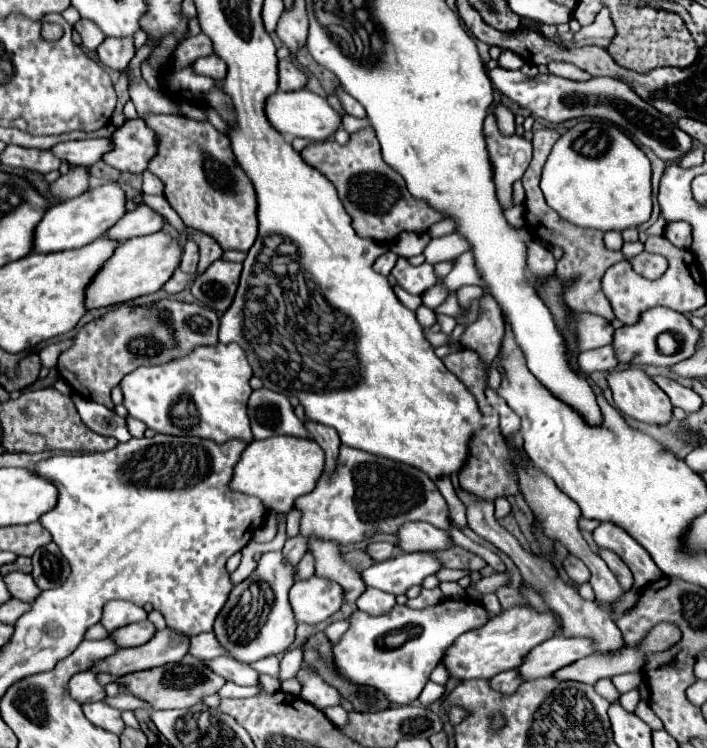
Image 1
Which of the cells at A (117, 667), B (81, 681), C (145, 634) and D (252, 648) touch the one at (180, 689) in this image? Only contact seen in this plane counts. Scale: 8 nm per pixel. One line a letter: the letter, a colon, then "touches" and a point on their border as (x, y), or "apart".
A: touches (141, 670)
B: touches (98, 681)
C: apart
D: apart

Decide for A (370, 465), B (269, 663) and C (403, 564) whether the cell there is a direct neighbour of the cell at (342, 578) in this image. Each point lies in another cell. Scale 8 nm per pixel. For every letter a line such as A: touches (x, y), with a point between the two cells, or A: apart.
A: touches (324, 540)
B: apart
C: touches (362, 580)

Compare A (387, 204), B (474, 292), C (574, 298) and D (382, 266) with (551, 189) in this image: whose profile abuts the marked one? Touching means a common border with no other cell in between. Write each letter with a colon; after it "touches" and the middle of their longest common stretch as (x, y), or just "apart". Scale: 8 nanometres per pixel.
A: apart
B: apart
C: touches (549, 205)
D: apart

